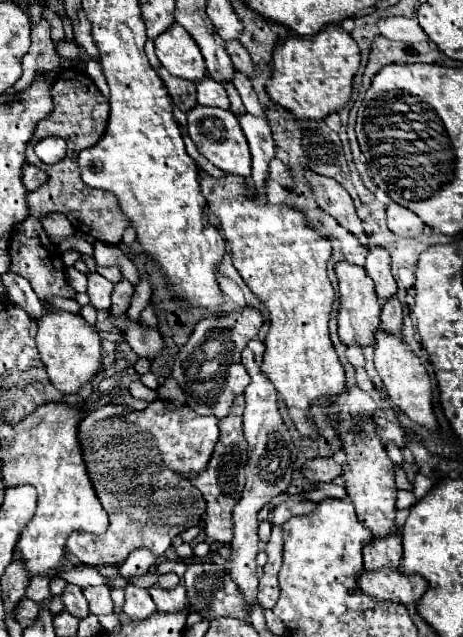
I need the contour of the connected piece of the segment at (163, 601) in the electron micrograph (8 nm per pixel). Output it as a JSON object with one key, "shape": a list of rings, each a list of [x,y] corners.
{"shape":[[[179,584],[177,588],[173,590],[161,590],[157,586],[153,586],[149,590],[151,598],[155,600],[157,604],[157,610],[161,612],[171,612],[171,610],[189,610],[189,602],[187,602],[187,596],[185,596],[185,588],[183,584]]]}

